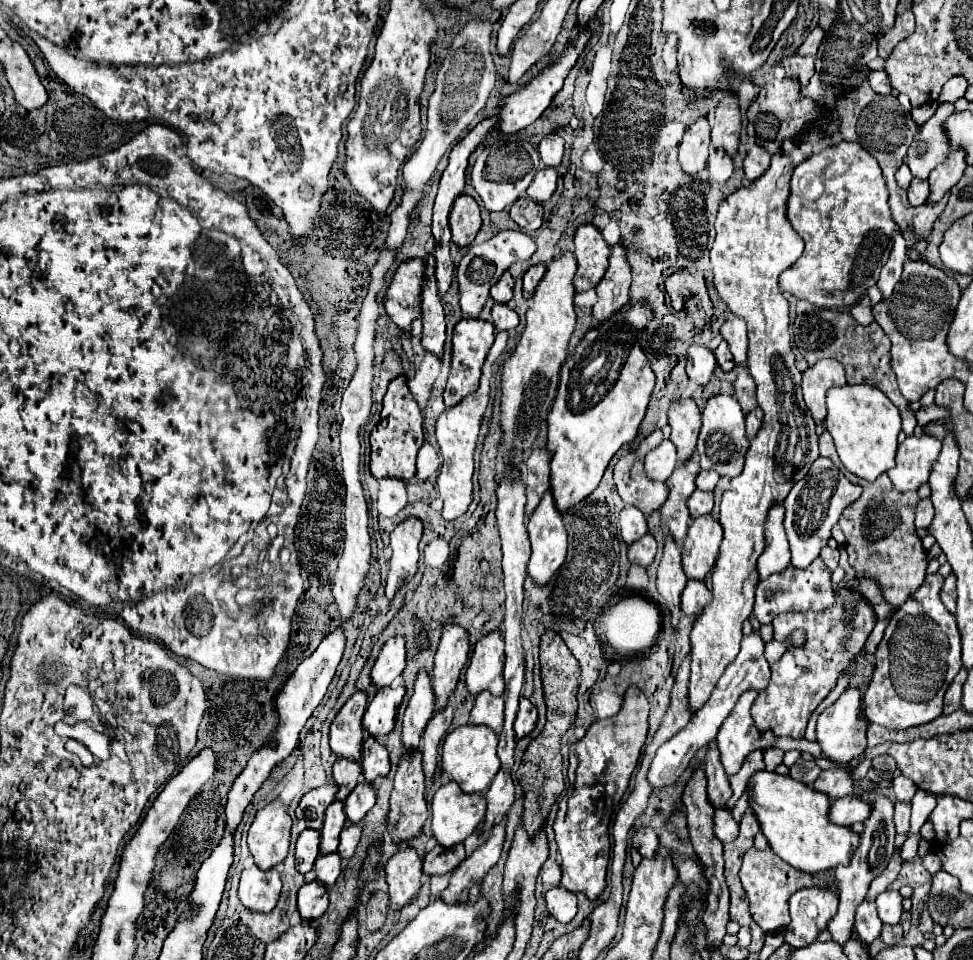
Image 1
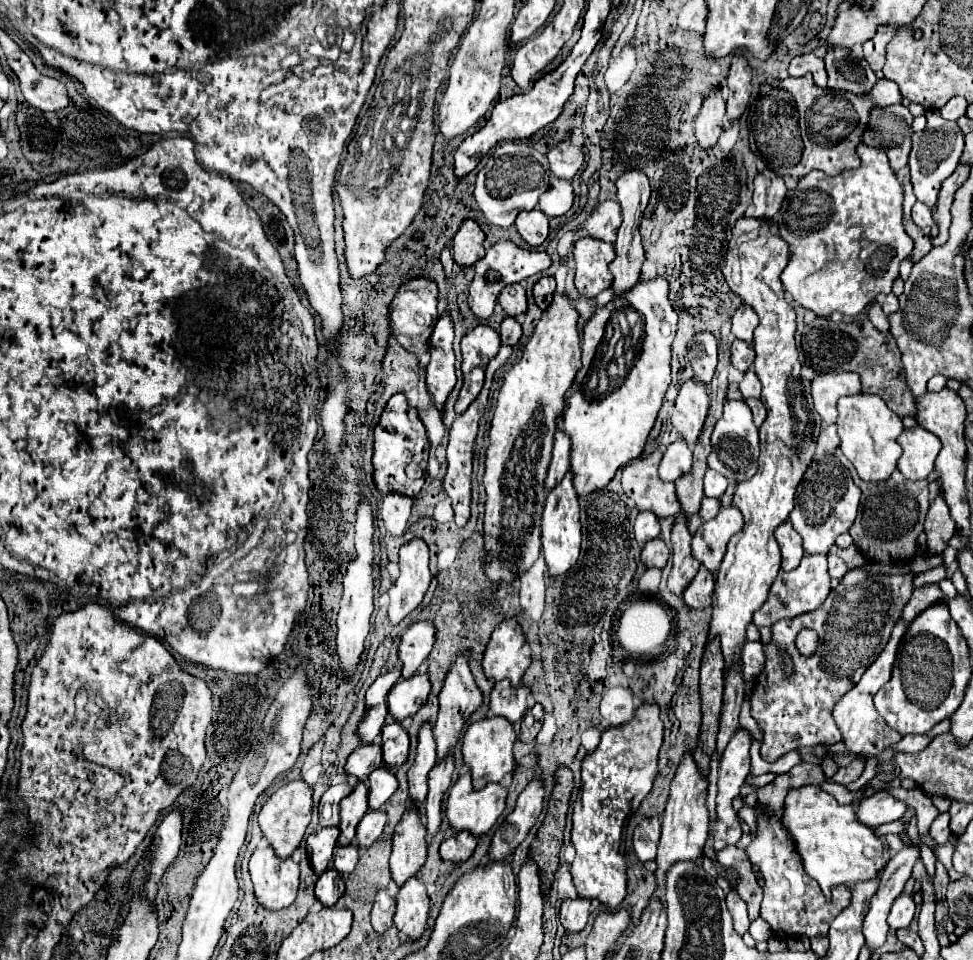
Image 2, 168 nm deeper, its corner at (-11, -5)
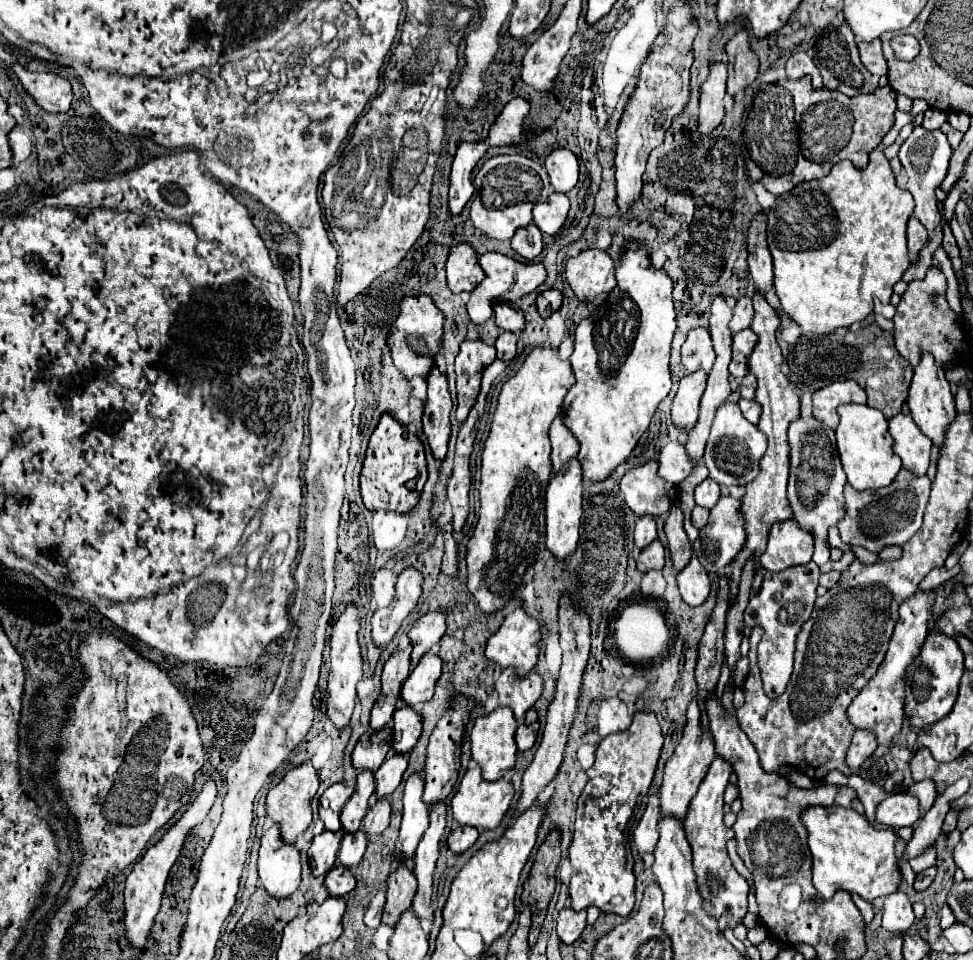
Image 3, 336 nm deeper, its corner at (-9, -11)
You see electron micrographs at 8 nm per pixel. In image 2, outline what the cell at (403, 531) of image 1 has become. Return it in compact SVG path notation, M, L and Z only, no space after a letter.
M410 540L400 548L400 576L388 590L388 618L392 624L404 620L416 610L430 586L428 546L422 540Z

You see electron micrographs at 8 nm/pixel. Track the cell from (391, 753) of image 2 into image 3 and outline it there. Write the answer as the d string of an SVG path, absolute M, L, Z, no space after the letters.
M402 706L392 718L392 750L396 754L408 754L420 736L420 714L414 708Z

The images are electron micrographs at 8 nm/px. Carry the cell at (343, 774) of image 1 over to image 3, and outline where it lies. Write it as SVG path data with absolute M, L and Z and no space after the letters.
M384 726L380 732L360 738L352 752L352 766L358 770L374 772L384 762L392 744L392 728Z

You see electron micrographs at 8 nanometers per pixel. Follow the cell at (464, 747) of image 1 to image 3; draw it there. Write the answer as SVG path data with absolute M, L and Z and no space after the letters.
M496 708L494 712L476 718L474 728L470 732L472 760L476 760L476 764L482 768L484 780L488 780L488 782L500 780L506 772L510 772L514 768L514 760L516 760L516 752L518 752L514 734L516 734L516 720L514 720L510 708Z

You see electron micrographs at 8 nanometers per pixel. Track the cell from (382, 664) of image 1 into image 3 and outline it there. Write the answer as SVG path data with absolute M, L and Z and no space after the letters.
M428 612L412 626L412 630L408 632L412 640L412 648L414 648L412 666L416 666L418 660L430 652L430 648L442 638L444 632L446 632L446 622L444 622L442 612Z

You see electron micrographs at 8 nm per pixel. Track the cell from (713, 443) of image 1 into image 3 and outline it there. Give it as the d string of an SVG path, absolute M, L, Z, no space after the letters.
M728 402L722 404L716 412L704 452L704 464L708 466L710 478L716 480L720 486L742 486L756 476L758 460L764 454L764 448L766 448L766 436L742 416L738 404Z

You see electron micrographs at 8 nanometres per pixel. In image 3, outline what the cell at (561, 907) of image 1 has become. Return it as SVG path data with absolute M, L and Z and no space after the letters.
M564 908L564 910L560 910L556 922L558 922L556 932L558 932L560 940L564 944L574 944L580 938L582 930L586 928L586 910L576 912L572 908Z

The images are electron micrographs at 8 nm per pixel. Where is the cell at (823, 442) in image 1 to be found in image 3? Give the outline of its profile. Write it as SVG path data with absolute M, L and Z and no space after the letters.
M900 470L894 482L880 490L862 490L858 492L850 484L844 486L846 496L846 516L838 524L844 544L864 546L866 550L878 554L890 544L904 544L910 540L922 526L922 516L928 504L930 480L928 476L912 476L908 470Z

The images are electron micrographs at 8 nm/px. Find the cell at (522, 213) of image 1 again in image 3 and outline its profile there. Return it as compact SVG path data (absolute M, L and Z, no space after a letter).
M528 224L528 226L520 228L520 232L516 232L512 236L512 248L522 258L534 260L542 252L542 232L534 224Z

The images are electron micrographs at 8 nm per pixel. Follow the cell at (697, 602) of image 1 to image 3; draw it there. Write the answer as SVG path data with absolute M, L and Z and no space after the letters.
M692 556L690 564L676 576L678 578L678 588L682 594L682 600L688 606L702 606L710 594L710 580L708 574L704 572L702 564Z

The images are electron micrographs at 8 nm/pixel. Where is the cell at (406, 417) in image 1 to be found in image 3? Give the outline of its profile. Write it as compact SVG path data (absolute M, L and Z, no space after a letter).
M382 414L368 450L366 460L360 476L362 500L368 510L394 510L394 512L410 512L420 498L422 486L408 488L404 484L412 480L424 480L426 476L426 458L424 458L424 444L416 434L410 434L392 414Z

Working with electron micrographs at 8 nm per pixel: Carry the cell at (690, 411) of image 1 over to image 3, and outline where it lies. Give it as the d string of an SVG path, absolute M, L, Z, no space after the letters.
M694 372L680 380L678 394L672 402L672 422L676 426L684 430L694 428L704 388L706 388L706 372Z

